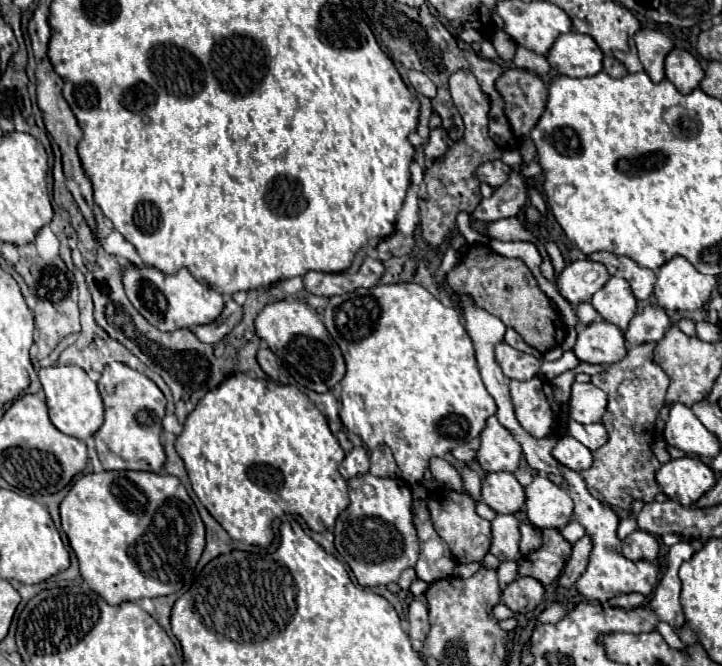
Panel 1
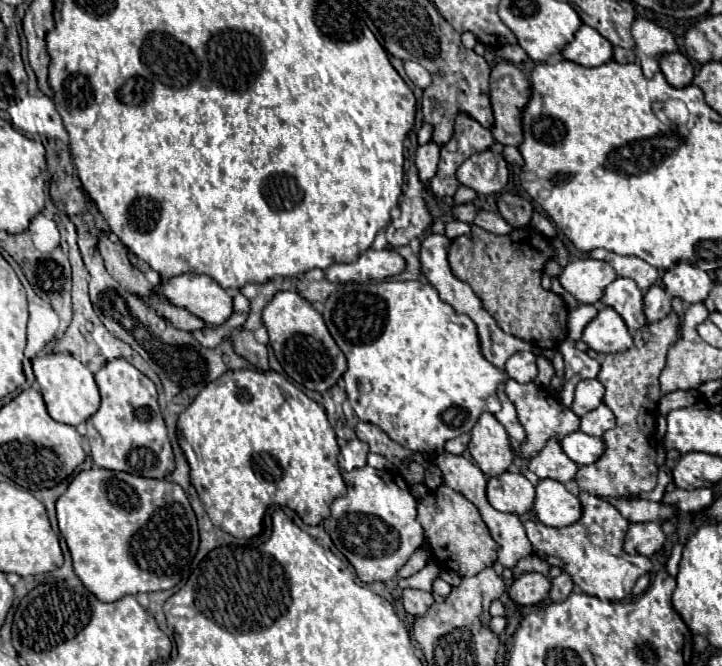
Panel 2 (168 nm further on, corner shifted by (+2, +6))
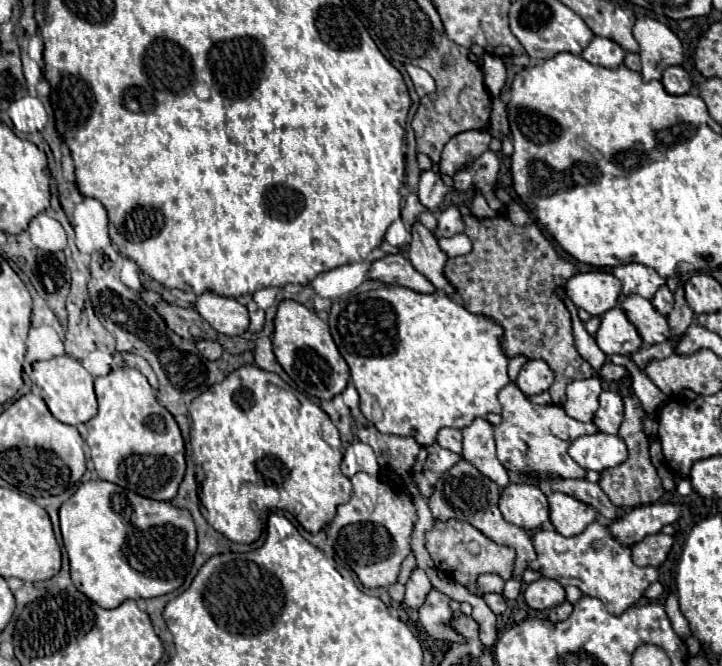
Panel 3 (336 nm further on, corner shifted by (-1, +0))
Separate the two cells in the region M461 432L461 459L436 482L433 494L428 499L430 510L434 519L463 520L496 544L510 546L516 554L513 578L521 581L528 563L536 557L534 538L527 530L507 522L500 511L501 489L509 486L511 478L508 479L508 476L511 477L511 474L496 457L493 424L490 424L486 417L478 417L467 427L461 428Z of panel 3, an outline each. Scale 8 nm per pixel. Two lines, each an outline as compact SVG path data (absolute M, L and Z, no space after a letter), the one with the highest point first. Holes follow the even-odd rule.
M478 417L467 427L461 428L462 453L461 459L474 464L482 474L491 478L500 489L509 486L509 471L502 466L496 457L493 424L486 417Z
M460 459L450 470L441 475L428 502L434 519L440 521L448 521L452 518L463 520L463 522L468 522L468 524L480 530L496 544L510 546L516 554L513 578L521 581L528 563L536 557L534 538L527 530L514 526L503 518L502 511L499 508L500 496L501 489L496 482L482 474L474 464Z

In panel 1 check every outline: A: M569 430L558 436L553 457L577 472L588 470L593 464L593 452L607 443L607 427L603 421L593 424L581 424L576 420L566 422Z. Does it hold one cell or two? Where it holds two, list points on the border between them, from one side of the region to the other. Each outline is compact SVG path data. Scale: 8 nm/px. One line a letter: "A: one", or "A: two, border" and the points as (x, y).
A: two, border (566, 433), (578, 439), (592, 452)

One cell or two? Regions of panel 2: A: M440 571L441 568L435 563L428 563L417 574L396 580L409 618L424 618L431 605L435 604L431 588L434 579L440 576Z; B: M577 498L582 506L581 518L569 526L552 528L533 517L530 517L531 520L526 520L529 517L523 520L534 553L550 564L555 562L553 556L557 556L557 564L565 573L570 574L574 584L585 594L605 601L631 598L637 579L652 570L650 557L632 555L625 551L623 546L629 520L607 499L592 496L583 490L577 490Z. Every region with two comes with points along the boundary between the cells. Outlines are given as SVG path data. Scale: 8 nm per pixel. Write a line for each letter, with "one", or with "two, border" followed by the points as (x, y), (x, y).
A: two, border (400, 590), (411, 587), (431, 592)
B: one

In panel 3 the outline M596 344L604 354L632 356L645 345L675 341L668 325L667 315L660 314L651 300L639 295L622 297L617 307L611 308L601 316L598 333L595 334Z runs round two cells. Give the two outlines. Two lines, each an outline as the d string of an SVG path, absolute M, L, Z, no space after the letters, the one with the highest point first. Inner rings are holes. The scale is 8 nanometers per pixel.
M639 295L622 297L620 304L630 322L636 326L645 345L675 341L668 325L667 315L660 314L651 300Z
M620 305L601 316L601 324L595 339L600 350L607 355L632 356L645 346L636 326L630 322Z

